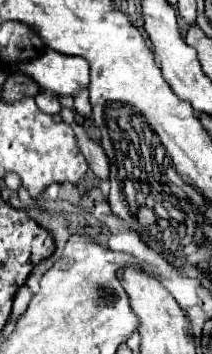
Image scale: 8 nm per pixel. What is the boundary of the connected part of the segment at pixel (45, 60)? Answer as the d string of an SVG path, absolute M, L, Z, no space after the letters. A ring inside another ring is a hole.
M44 49L32 61L20 63L20 69L42 89L50 89L60 95L72 95L86 89L90 81L90 67L82 57L62 55L52 49Z

